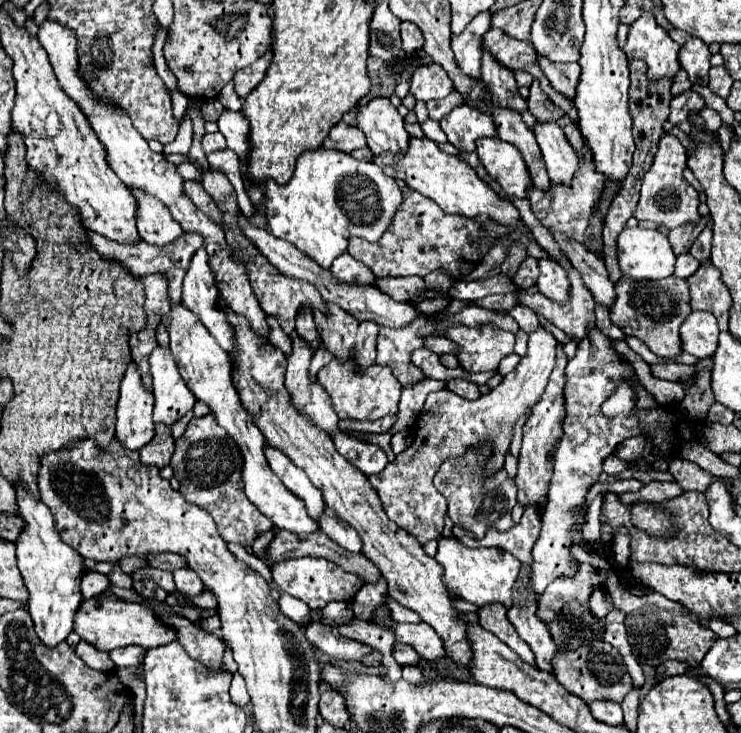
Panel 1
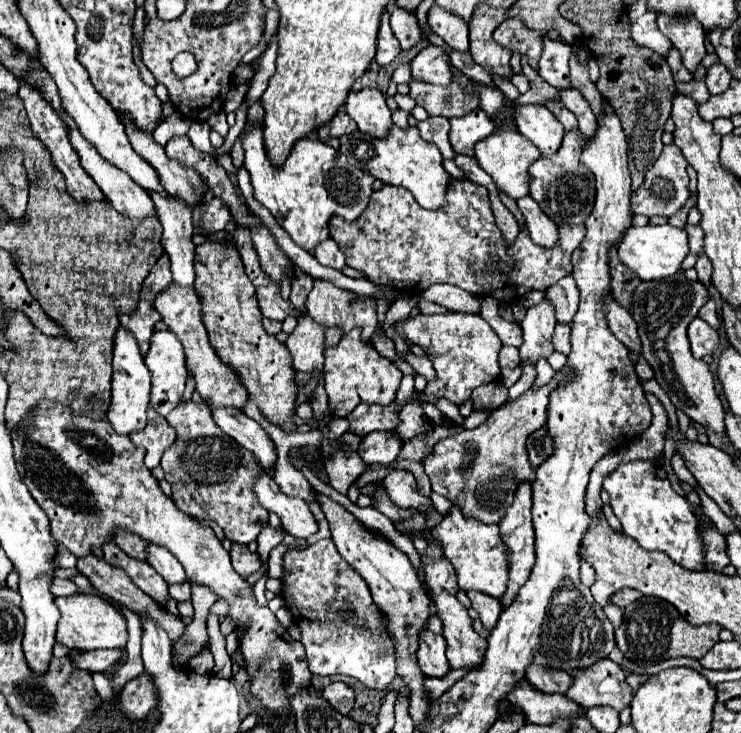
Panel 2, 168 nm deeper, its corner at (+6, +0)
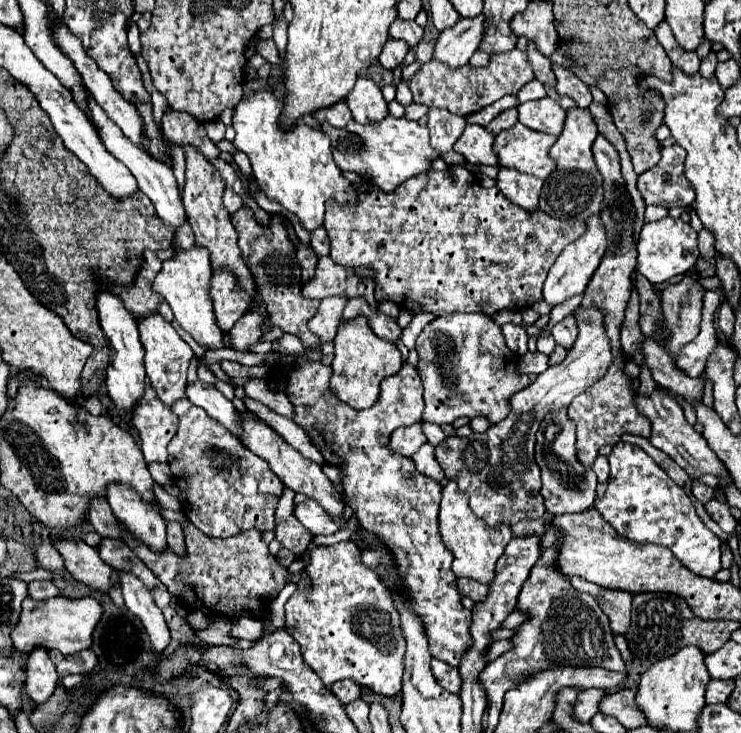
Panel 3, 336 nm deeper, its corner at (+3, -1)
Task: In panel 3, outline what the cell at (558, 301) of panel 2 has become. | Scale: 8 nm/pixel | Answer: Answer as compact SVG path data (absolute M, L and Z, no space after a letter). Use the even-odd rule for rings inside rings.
M573 315L565 317L561 323L557 323L557 325L553 327L551 335L553 335L553 339L555 339L555 343L557 343L559 347L563 347L563 349L569 351L571 345L575 343L575 337L577 337L577 323L575 323L575 317L573 317Z

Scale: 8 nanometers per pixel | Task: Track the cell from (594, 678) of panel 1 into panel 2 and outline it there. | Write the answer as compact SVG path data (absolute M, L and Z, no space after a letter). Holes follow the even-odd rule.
M610 658L598 660L572 676L572 686L564 694L584 708L610 706L622 710L632 700L632 688L626 684L626 674L620 664Z

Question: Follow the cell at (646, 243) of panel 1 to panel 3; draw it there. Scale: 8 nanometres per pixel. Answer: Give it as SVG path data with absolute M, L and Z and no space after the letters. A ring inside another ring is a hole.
M665 217L661 221L655 223L645 223L641 229L641 237L637 243L637 271L647 277L651 283L663 283L675 275L687 273L697 257L699 257L699 249L697 249L697 233L691 229L689 223L683 223L681 219L673 219L673 217Z

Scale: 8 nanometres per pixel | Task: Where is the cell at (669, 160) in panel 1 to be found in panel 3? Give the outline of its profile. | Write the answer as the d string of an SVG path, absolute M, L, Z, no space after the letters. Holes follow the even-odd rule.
M677 143L661 149L661 161L637 177L637 189L647 205L689 207L695 201L695 191L683 175L685 149Z

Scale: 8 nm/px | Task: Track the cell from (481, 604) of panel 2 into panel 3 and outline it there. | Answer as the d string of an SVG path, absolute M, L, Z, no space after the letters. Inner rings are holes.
M467 577L457 579L457 589L461 595L471 597L473 601L481 601L487 595L487 585L479 585L479 581L467 581Z

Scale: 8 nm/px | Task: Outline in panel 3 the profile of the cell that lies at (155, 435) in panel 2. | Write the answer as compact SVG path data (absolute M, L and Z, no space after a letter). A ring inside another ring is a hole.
M145 379L145 393L133 409L133 425L141 437L141 449L147 463L167 461L167 445L177 433L177 415L159 401L155 389Z

